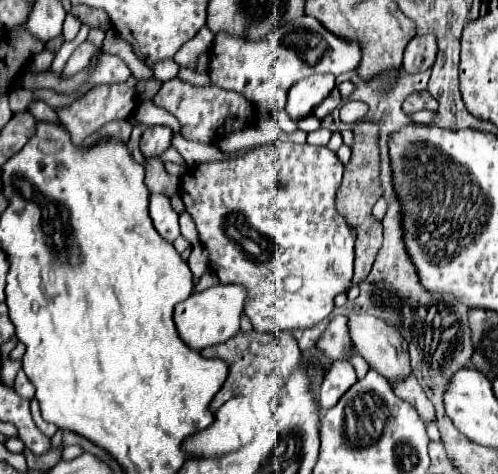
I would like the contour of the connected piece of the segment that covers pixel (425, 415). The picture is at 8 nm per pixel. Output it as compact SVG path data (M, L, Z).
M408 374L404 380L390 382L390 386L392 386L392 390L394 390L394 394L396 394L398 398L410 402L410 404L418 410L418 414L420 414L420 418L422 418L424 424L428 424L428 422L432 422L432 420L436 418L434 406L432 406L432 402L426 398L426 394L424 394L422 386L418 384L418 380L414 378L414 374Z

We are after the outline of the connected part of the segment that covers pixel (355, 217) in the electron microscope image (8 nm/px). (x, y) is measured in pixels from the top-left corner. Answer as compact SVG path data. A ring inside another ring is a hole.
M360 122L352 128L354 142L350 146L352 156L344 166L342 186L336 193L336 209L347 224L356 230L356 260L354 260L354 276L352 282L360 284L372 268L368 256L376 256L382 244L382 224L372 216L372 206L382 196L380 178L380 148L378 148L378 126L374 122Z

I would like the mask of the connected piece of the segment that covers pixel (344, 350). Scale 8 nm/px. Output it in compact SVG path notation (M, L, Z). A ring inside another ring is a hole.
M334 316L328 324L328 328L324 330L324 334L316 340L316 348L332 358L332 360L344 360L348 356L352 342L348 336L348 326L346 326L346 316Z

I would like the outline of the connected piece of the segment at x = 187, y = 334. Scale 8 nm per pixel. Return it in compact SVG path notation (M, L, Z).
M218 284L204 292L194 292L188 300L176 304L174 310L176 330L180 338L194 350L222 344L228 338L234 338L234 334L238 334L244 302L246 302L246 288L238 284Z

